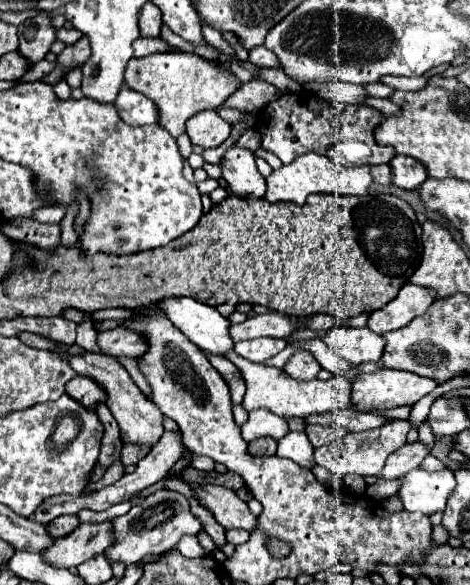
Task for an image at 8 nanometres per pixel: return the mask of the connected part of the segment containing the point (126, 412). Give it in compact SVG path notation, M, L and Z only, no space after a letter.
M85 351L83 355L77 357L69 357L63 355L65 359L69 359L71 367L79 373L79 375L87 375L91 379L95 379L105 391L107 391L107 407L111 409L113 417L117 419L121 431L123 431L123 443L147 443L147 445L155 445L161 435L163 435L163 413L157 409L157 405L153 401L149 401L141 389L131 381L129 373L113 359L107 355L95 355Z

